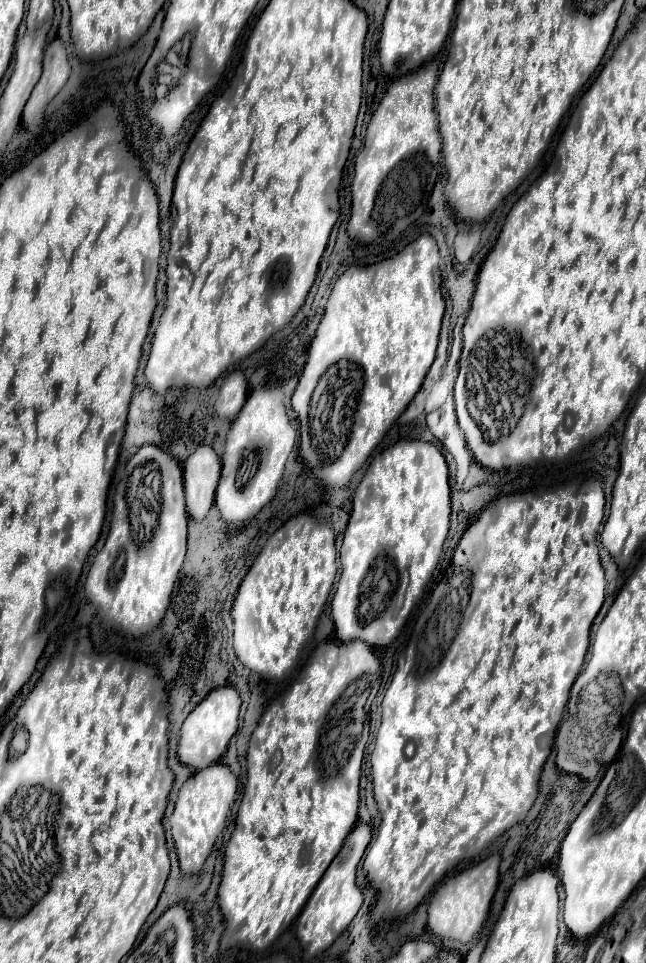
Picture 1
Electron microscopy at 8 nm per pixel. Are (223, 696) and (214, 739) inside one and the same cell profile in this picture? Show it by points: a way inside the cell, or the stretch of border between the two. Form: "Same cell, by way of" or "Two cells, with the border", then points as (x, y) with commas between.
Same cell, by way of (222, 718)

